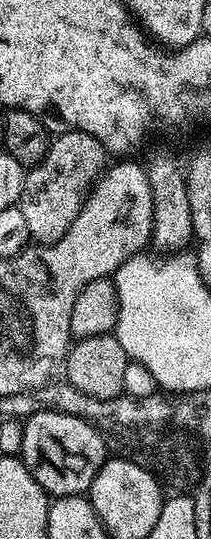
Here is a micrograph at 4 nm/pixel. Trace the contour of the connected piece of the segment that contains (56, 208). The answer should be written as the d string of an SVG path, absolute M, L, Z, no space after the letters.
M68 129L61 137L51 138L46 155L37 165L31 166L24 175L24 190L20 196L19 208L22 219L26 219L26 231L37 245L53 245L66 231L70 223L78 219L78 211L105 168L106 150L104 144L94 135L81 129Z

